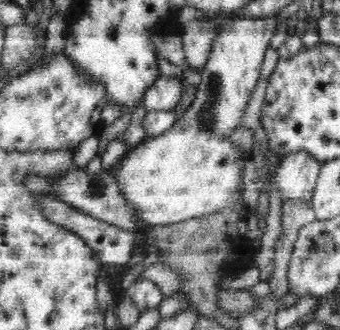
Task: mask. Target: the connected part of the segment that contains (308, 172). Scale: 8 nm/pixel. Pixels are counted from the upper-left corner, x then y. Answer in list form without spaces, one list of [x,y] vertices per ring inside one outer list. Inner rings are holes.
[[[303,150],[286,154],[279,160],[274,177],[281,200],[295,199],[312,204],[312,194],[321,166],[315,157]]]

